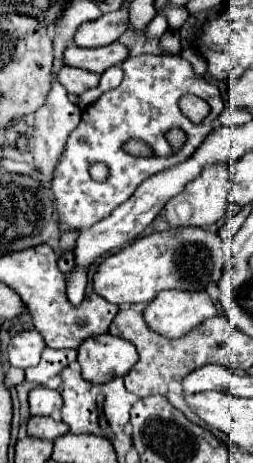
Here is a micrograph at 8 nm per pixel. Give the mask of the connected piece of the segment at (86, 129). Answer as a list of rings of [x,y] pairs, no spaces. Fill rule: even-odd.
[[[174,55],[128,57],[122,63],[122,69],[124,69],[122,83],[116,89],[104,93],[100,99],[96,99],[82,111],[80,125],[68,135],[64,153],[54,169],[50,189],[54,193],[58,219],[66,229],[82,231],[94,225],[96,221],[102,221],[118,205],[128,201],[128,197],[132,197],[136,187],[152,173],[168,169],[168,165],[176,165],[176,161],[184,161],[184,157],[190,157],[196,151],[196,147],[214,131],[214,121],[224,111],[220,89],[208,83],[206,79],[196,79],[192,65],[182,57]],[[186,93],[198,95],[208,105],[212,105],[210,115],[200,125],[188,121],[178,107],[180,97]],[[172,127],[184,127],[188,135],[184,147],[176,153],[170,149],[170,143],[166,141],[166,131]],[[132,137],[146,137],[146,143],[152,147],[154,157],[134,159],[128,153],[124,153],[122,145]],[[92,163],[104,163],[110,167],[110,175],[104,183],[98,183],[90,177],[88,169]]]

